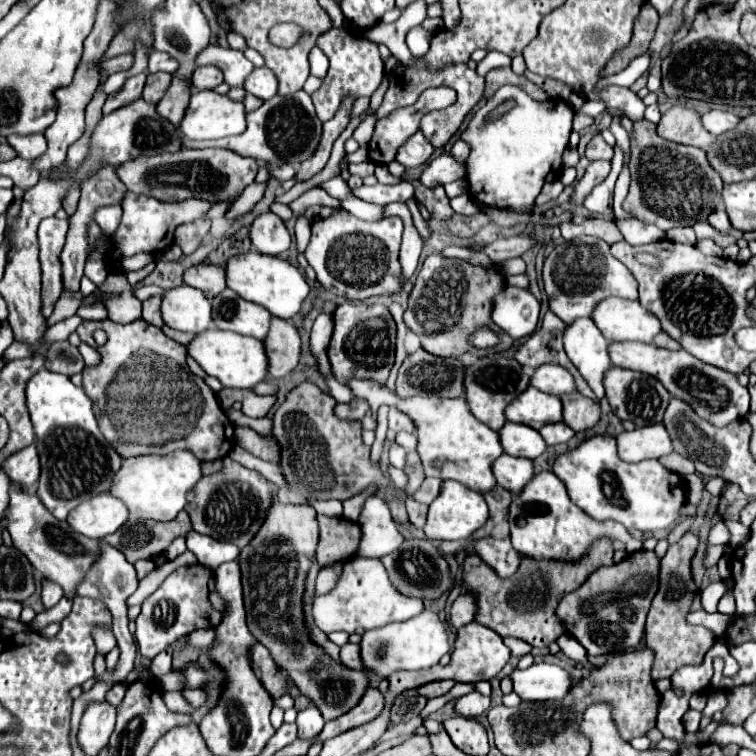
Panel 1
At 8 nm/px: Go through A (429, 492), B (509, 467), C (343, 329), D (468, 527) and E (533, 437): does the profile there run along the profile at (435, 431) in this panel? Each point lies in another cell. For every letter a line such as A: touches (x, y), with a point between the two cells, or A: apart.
A: touches (434, 476)
B: touches (491, 467)
C: touches (367, 379)
D: touches (463, 484)
E: touches (500, 442)

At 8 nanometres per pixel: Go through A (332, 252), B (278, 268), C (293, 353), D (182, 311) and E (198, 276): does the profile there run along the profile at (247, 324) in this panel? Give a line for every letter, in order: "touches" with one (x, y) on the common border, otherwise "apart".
A: apart
B: touches (250, 301)
C: touches (269, 328)
D: touches (211, 314)
E: touches (219, 293)

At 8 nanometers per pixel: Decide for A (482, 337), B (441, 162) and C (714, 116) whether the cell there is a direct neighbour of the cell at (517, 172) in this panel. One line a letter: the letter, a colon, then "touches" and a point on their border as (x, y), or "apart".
A: apart
B: touches (466, 170)
C: apart

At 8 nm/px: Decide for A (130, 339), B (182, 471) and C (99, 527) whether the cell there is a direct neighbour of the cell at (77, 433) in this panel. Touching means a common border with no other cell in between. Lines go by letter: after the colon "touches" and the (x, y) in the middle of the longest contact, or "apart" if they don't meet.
A: touches (99, 425)
B: touches (115, 474)
C: touches (86, 500)

